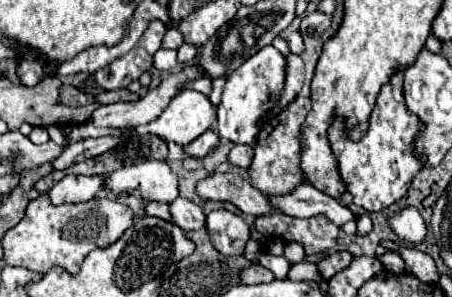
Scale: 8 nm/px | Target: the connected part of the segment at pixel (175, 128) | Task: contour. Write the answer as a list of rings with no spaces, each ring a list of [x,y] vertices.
[[[183,89],[175,95],[175,99],[171,99],[169,107],[157,121],[139,127],[139,131],[143,135],[159,135],[161,139],[175,141],[177,145],[187,145],[207,131],[215,119],[215,107],[207,95],[193,89]]]

